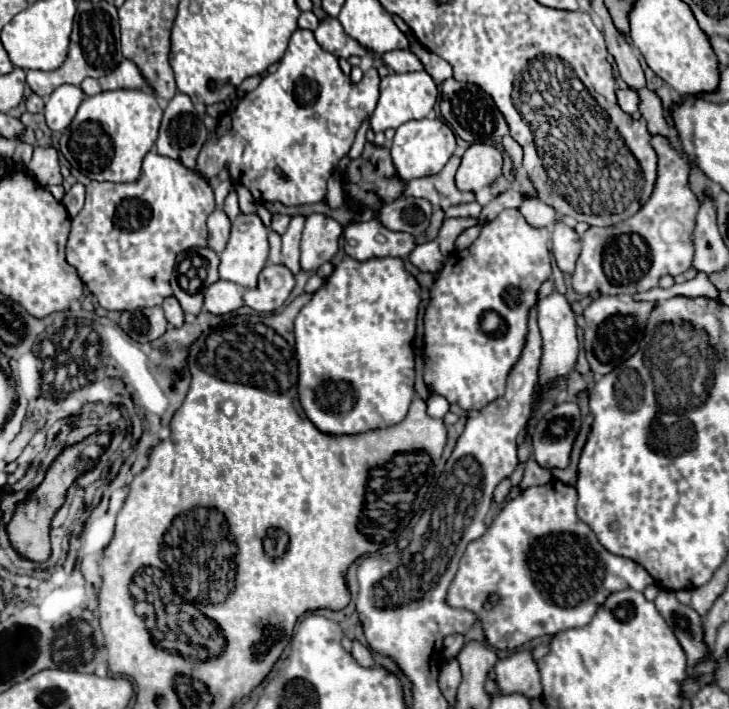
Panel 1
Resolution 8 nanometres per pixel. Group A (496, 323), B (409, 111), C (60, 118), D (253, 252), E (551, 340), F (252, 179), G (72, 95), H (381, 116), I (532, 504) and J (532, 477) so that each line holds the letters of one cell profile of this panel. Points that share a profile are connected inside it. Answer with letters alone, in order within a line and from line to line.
A
B H
C G
D
E
F
I
J

